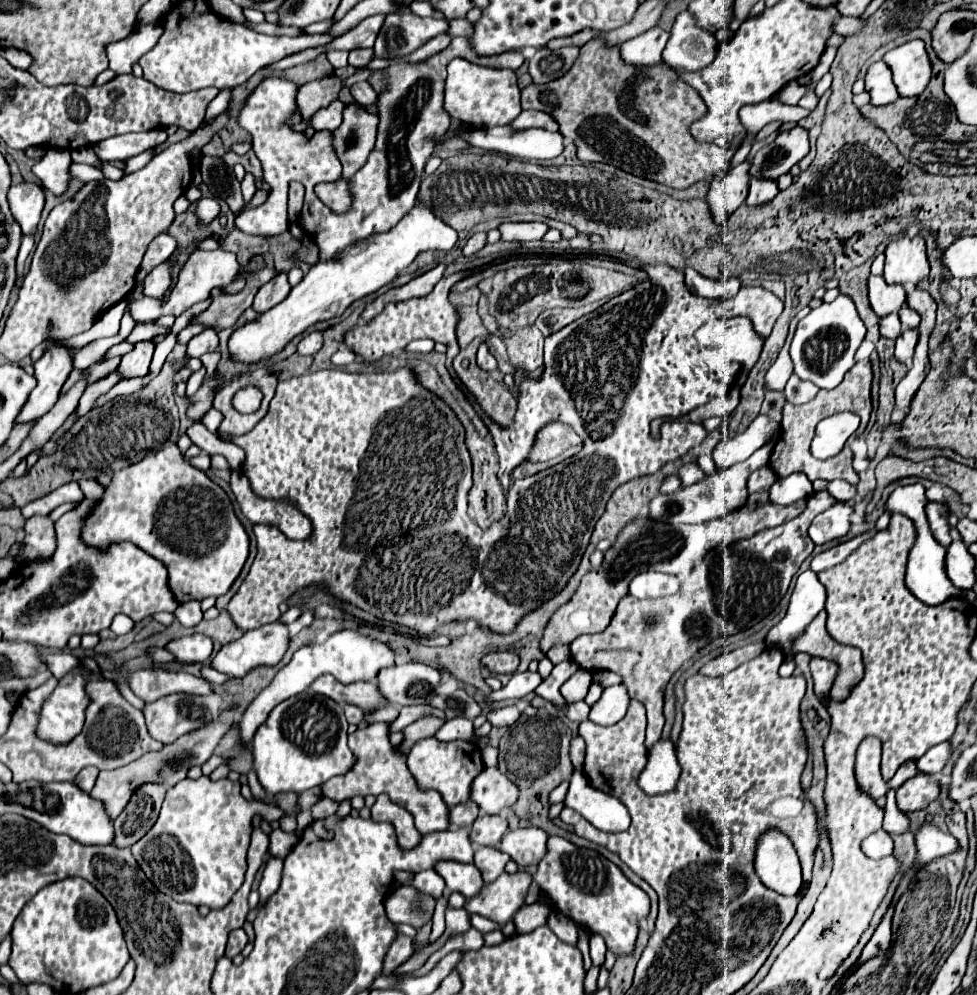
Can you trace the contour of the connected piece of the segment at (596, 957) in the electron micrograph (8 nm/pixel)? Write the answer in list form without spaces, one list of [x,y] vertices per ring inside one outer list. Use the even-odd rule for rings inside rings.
[[[592,935],[590,937],[590,959],[592,959],[592,965],[600,967],[604,963],[604,957],[606,957],[604,939],[600,935]]]

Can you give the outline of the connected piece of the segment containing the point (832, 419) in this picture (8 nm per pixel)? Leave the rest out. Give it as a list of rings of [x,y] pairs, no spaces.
[[[836,413],[826,417],[816,427],[816,437],[812,441],[814,457],[834,457],[842,451],[848,437],[858,429],[860,417],[854,413]]]

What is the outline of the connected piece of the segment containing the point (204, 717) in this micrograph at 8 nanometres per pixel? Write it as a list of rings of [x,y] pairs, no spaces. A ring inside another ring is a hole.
[[[184,693],[166,695],[152,703],[146,703],[142,713],[150,737],[164,745],[194,729],[200,729],[202,725],[206,725],[206,721],[210,721],[206,709],[196,705],[192,695]]]

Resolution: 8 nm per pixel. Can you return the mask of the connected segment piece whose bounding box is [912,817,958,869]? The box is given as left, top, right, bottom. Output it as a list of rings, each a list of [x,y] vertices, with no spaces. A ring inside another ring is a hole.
[[[928,817],[916,831],[916,861],[912,863],[912,869],[918,869],[918,865],[924,865],[932,859],[954,853],[956,849],[958,849],[956,839],[940,831],[934,825],[932,817]]]

